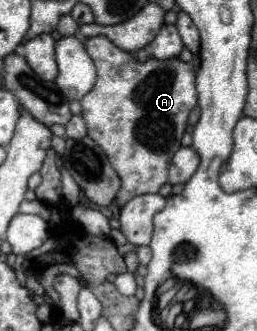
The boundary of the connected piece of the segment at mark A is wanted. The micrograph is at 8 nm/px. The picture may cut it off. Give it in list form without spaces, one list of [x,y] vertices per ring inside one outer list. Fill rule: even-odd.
[[[91,37],[85,41],[89,57],[97,67],[97,83],[95,87],[81,99],[83,113],[81,117],[87,123],[89,137],[103,149],[109,157],[109,163],[121,177],[121,189],[117,193],[117,203],[123,207],[129,199],[143,193],[159,193],[161,185],[167,183],[167,169],[173,153],[181,147],[181,137],[187,127],[187,115],[197,105],[195,91],[195,65],[185,63],[179,57],[173,59],[155,59],[137,61],[133,55],[121,51],[105,37]]]

